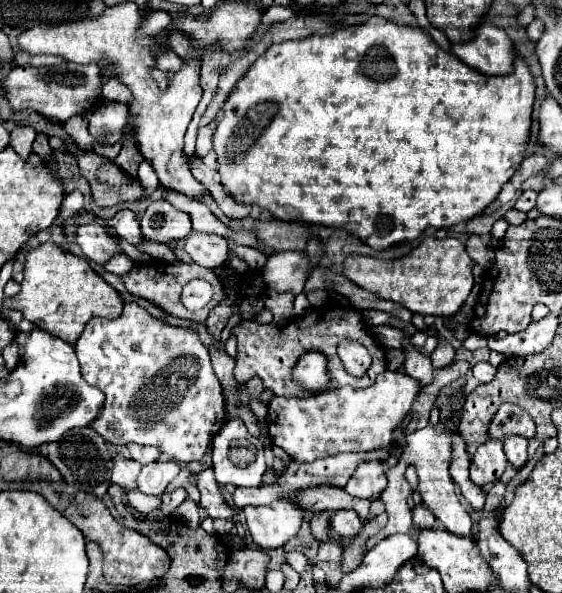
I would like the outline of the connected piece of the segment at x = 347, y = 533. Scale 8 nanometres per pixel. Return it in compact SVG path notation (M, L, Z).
M335 511L331 517L331 531L337 537L355 537L363 523L355 511Z

